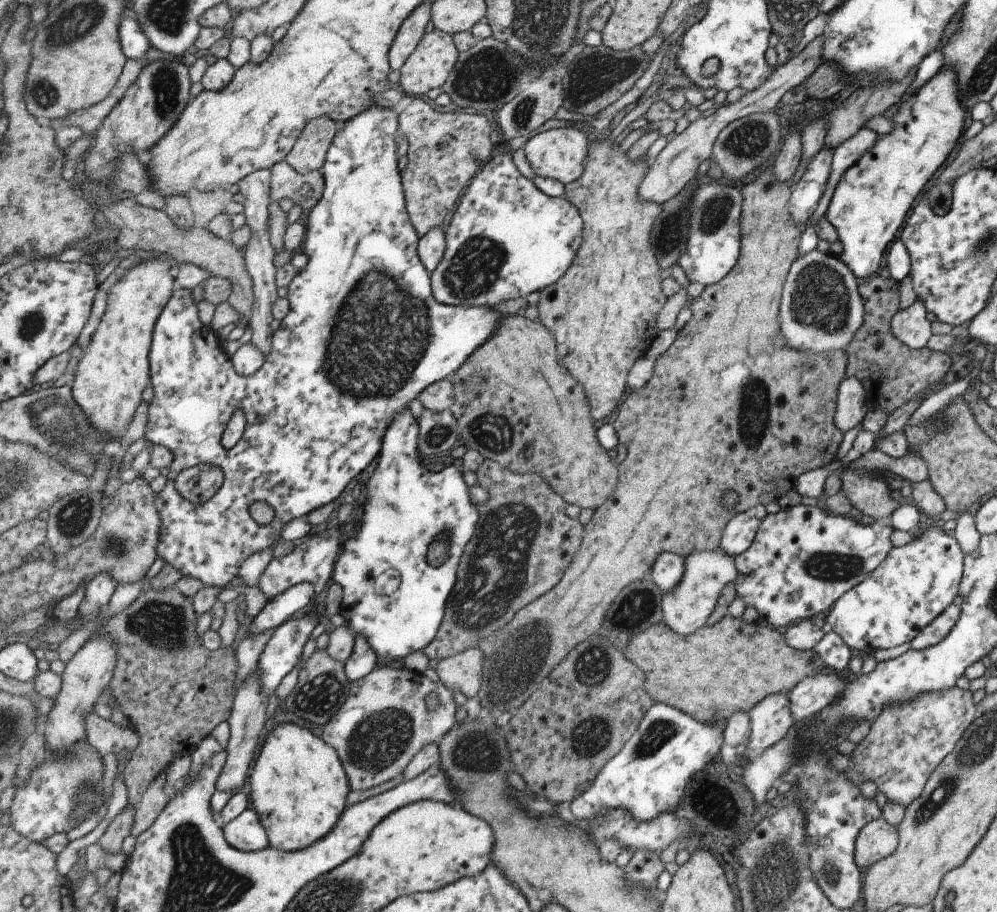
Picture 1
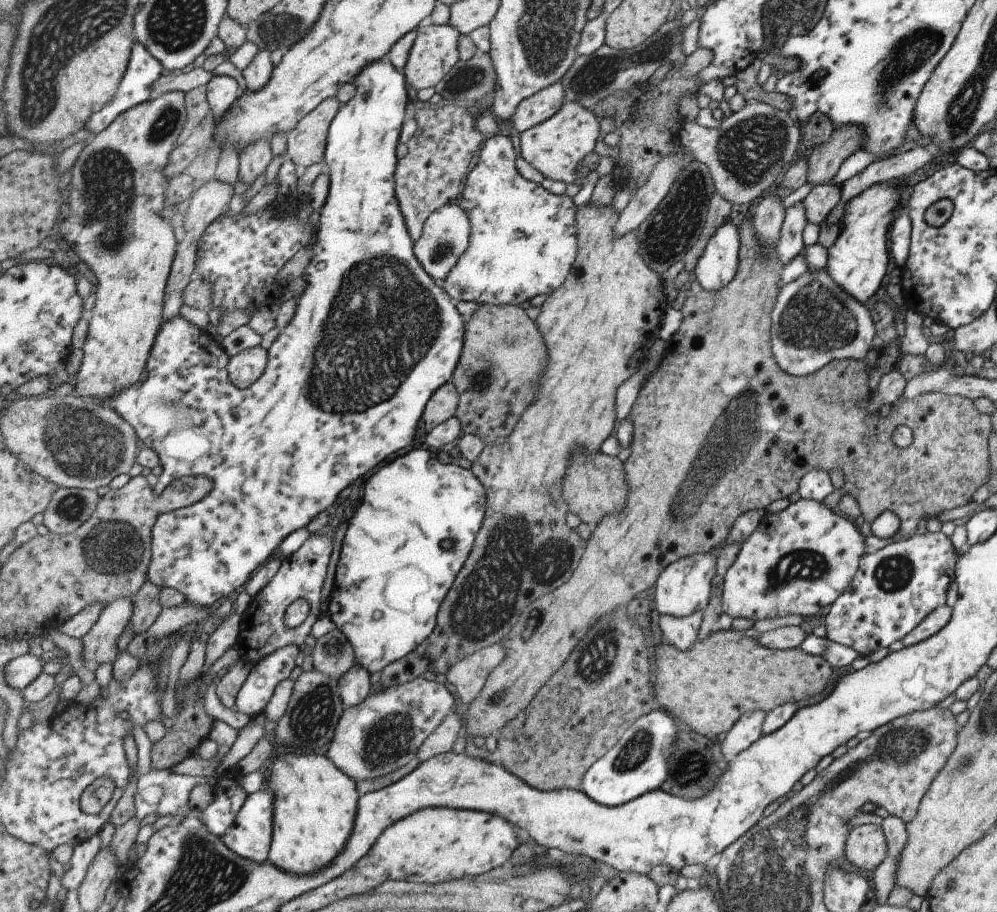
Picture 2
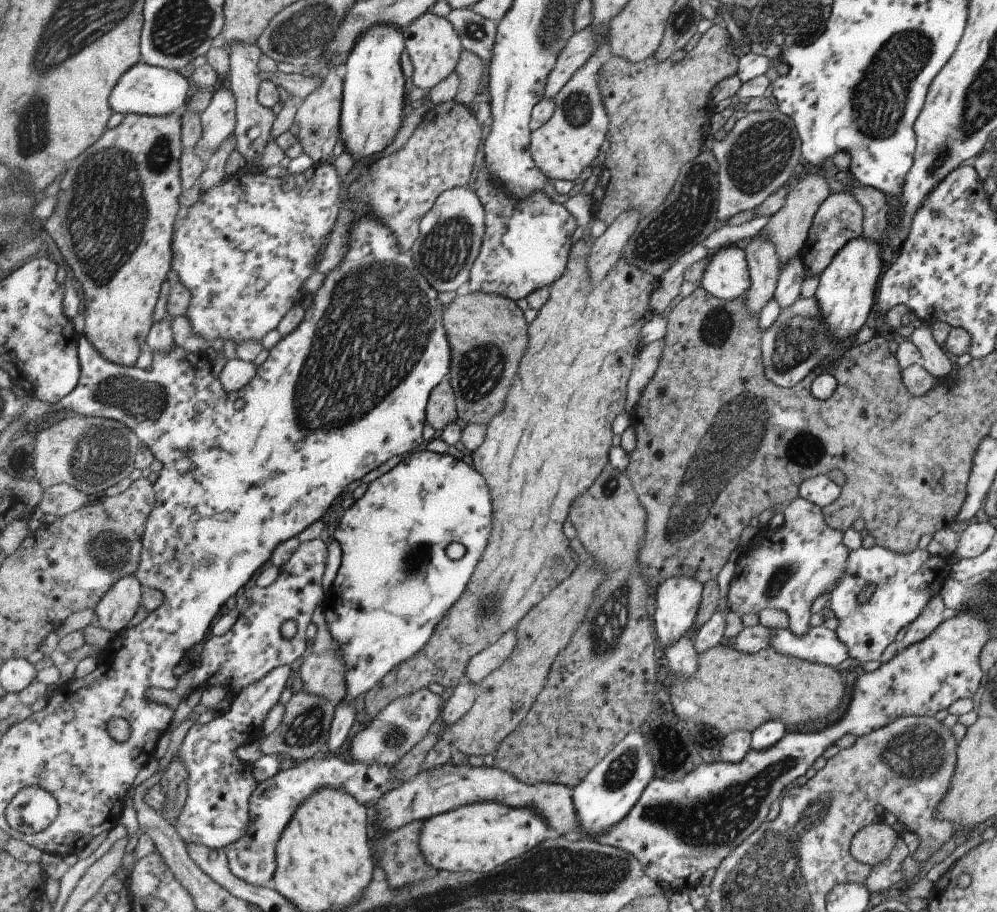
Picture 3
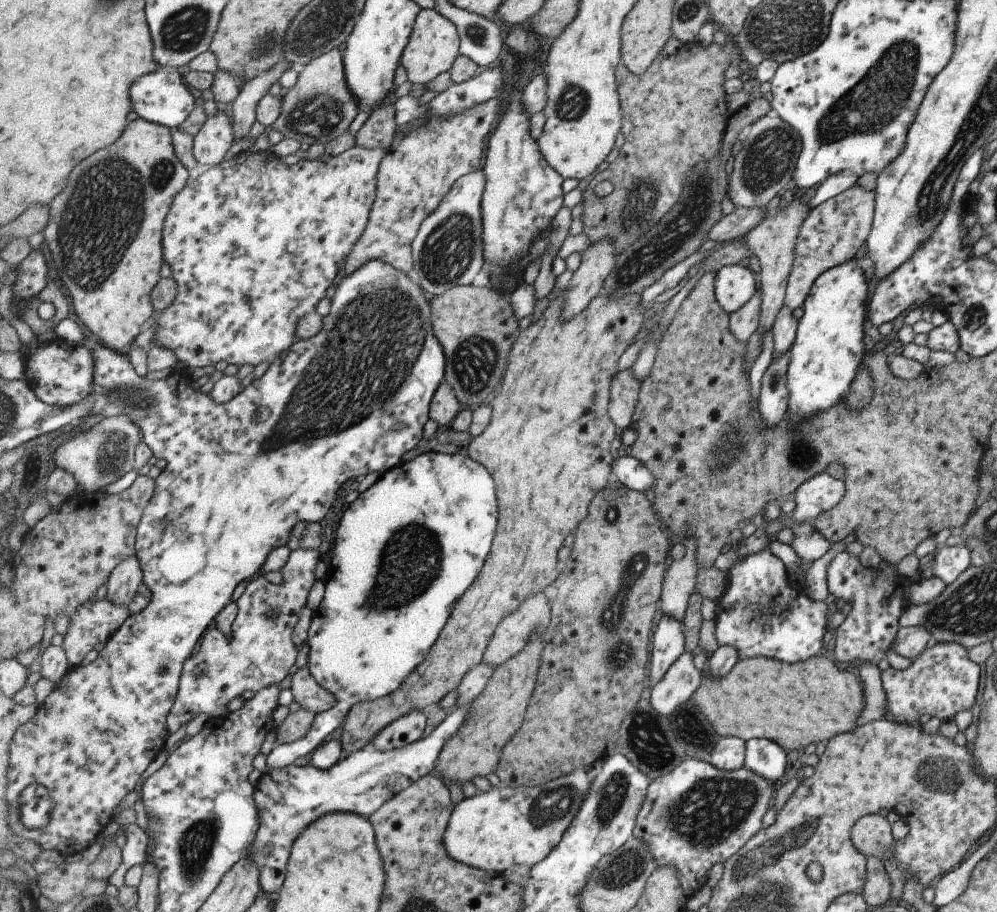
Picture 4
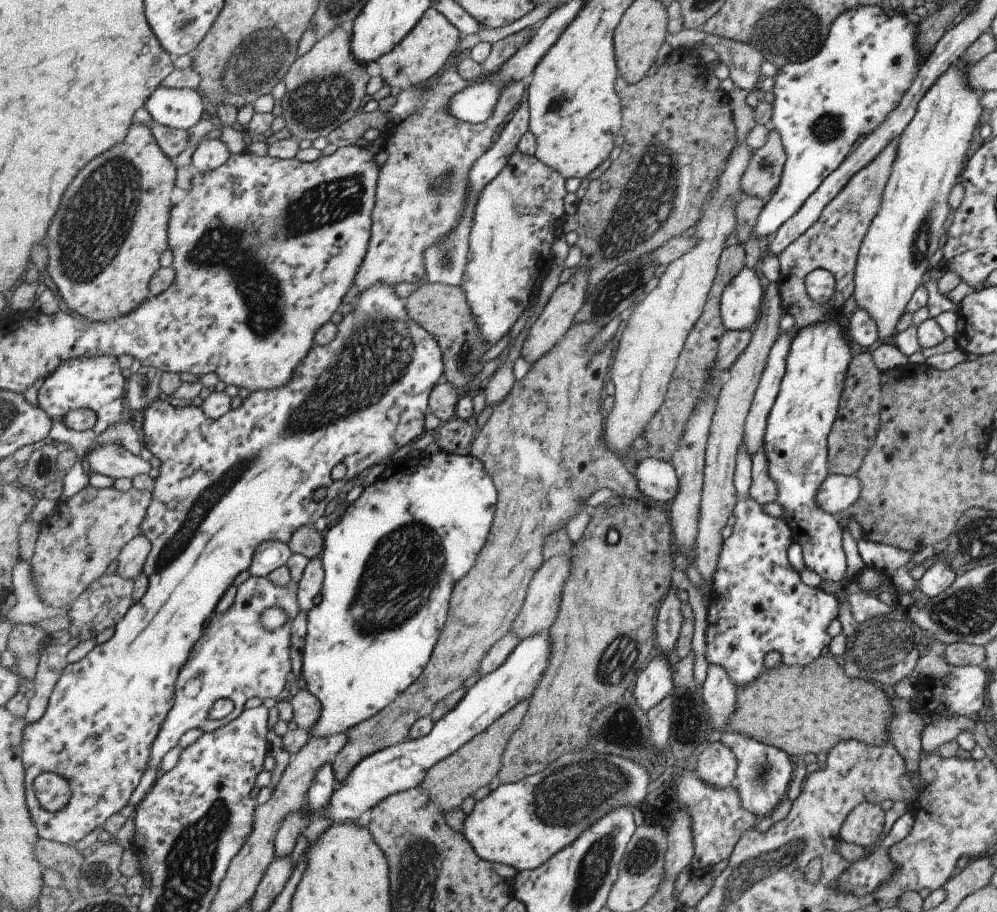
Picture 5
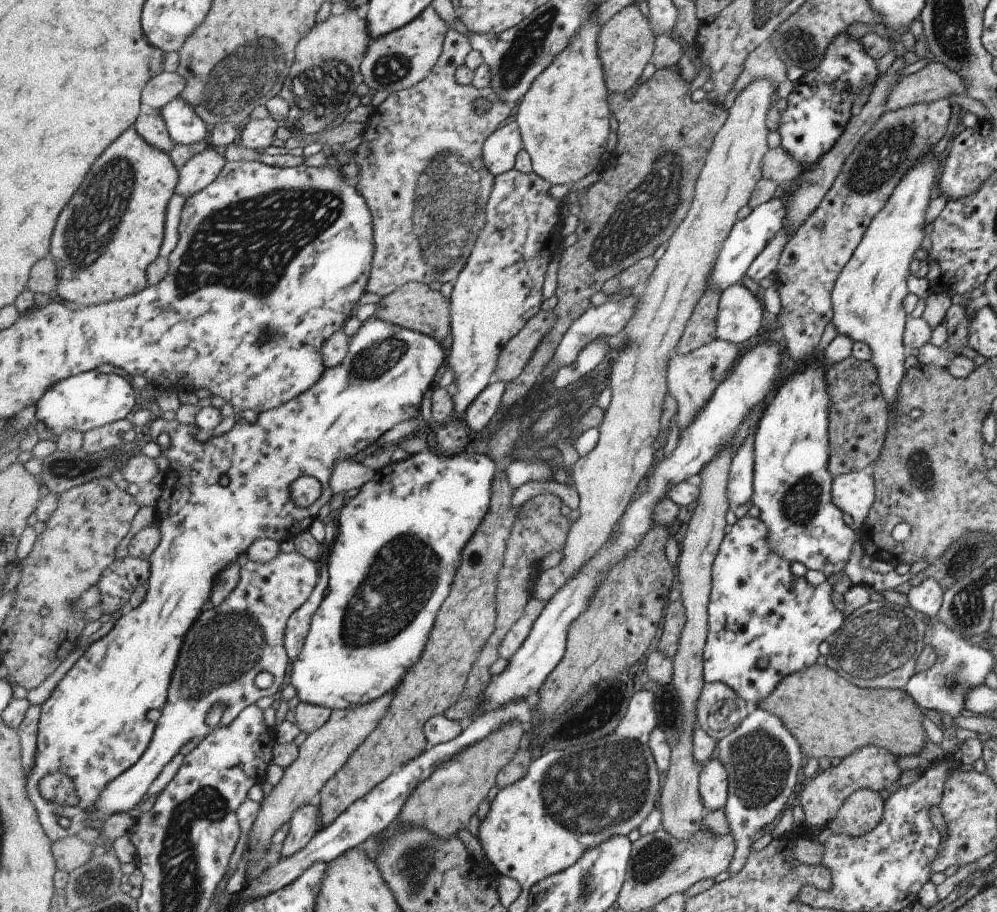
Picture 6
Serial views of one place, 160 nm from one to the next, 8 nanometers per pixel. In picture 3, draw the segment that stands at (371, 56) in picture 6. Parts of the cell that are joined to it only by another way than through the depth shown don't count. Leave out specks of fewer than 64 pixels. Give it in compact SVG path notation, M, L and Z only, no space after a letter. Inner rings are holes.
M429 11L405 29L404 34L406 51L414 64L412 80L415 86L431 90L456 70L465 48L460 33L447 17L439 17Z

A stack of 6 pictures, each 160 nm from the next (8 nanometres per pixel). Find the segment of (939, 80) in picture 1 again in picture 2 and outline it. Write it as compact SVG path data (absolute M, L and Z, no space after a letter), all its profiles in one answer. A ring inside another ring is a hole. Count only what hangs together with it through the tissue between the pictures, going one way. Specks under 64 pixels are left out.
M885 182L873 184L859 192L843 206L841 226L837 239L827 248L827 264L825 272L829 274L831 282L847 292L849 298L864 304L882 285L883 276L889 262L887 242L885 236L893 220L893 212L904 195L904 184L889 186Z

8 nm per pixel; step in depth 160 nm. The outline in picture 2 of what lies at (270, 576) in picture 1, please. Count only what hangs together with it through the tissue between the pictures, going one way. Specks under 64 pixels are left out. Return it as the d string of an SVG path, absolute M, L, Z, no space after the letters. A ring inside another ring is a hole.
M315 533L293 556L285 557L277 576L260 594L257 594L257 597L252 598L250 606L243 613L239 640L235 647L239 660L245 660L254 667L261 664L261 660L265 660L269 654L287 648L289 644L300 646L305 642L305 638L313 630L313 624L321 618L319 604L332 580L337 552L338 548L334 546L331 538ZM297 599L305 600L310 606L310 611L304 623L298 628L288 630L285 624L285 612L289 604Z

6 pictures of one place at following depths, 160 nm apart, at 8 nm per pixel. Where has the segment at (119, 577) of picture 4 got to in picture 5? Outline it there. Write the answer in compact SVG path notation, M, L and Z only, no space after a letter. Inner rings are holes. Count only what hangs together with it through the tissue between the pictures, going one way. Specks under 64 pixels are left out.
M145 534L133 538L128 547L121 552L116 574L123 576L125 580L138 579L144 573L145 564L152 550L153 542Z

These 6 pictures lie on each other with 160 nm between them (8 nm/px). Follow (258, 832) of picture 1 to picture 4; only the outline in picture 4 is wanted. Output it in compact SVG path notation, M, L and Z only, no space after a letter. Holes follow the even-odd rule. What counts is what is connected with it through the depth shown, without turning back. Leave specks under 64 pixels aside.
M475 700L451 709L447 718L427 738L395 750L381 751L369 744L337 762L331 770L319 770L310 763L305 766L291 764L285 768L271 768L266 764L253 792L261 828L255 843L247 851L251 860L261 868L263 891L277 895L284 888L293 844L311 824L317 822L317 818L331 812L353 812L369 818L389 800L432 773L449 740L453 740L453 736L457 736L469 722L467 718L473 712L473 704Z

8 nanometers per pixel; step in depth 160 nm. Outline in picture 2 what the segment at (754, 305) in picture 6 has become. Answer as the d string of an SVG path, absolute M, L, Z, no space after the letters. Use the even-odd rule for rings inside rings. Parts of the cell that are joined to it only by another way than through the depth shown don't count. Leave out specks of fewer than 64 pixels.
M727 219L707 240L693 276L704 290L717 292L727 286L739 264L739 241L735 226Z

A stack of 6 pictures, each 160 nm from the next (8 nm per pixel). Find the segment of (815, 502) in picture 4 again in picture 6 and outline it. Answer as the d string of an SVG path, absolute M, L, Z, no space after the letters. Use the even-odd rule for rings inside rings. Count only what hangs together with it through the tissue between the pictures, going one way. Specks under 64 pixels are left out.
M853 471L832 477L830 499L851 516L851 528L858 529L867 516L875 493L872 478L862 471Z

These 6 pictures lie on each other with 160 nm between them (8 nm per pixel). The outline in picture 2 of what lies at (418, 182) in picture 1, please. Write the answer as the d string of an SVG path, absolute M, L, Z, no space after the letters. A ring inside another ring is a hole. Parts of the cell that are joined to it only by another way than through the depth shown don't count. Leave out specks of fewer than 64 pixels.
M441 103L437 106L429 106L429 109L418 109L411 113L416 123L416 131L406 142L407 153L397 160L397 170L395 170L395 188L397 188L397 198L399 206L404 214L405 224L409 228L415 242L424 236L425 222L429 216L437 211L437 208L457 202L457 198L463 194L463 184L467 179L467 174L471 172L471 164L483 146L483 142L488 140L488 135L477 130L477 119L469 114L469 110L462 103Z

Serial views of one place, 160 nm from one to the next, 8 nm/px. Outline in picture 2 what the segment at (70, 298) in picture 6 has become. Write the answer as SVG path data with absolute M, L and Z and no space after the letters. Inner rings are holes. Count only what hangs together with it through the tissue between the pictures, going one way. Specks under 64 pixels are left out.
M181 90L164 92L123 112L107 130L91 139L72 167L68 215L58 225L67 244L71 244L97 278L96 301L87 316L89 327L82 348L84 357L76 374L75 393L83 398L103 402L117 396L117 390L137 384L148 367L157 334L164 324L165 292L176 263L178 245L170 218L162 217L160 212L168 205L165 188L170 181L165 170L176 149L175 142L187 126L187 115L186 93Z

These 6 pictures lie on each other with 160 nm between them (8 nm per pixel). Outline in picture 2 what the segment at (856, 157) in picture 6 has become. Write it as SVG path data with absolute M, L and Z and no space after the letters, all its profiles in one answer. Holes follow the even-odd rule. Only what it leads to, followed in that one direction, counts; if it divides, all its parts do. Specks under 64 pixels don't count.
M841 184L816 186L801 201L806 222L820 226L839 200Z

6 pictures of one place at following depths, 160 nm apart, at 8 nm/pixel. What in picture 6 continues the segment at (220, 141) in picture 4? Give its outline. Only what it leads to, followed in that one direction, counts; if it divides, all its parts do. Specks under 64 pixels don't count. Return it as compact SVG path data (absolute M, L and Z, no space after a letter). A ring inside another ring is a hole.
M211 145L203 152L199 151L180 170L180 182L175 193L185 195L187 200L208 187L221 174L227 163L223 151L215 146Z

